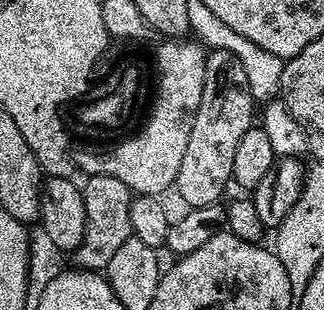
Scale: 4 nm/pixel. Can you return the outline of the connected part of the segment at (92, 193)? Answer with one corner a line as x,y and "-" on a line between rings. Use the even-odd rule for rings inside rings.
88,175
85,182
81,187
85,201
85,237
73,252
73,263
76,268
103,273
106,272
109,261
113,261
117,249
121,249
121,245
132,238
129,205
133,193
127,188
125,181
117,181
117,177

